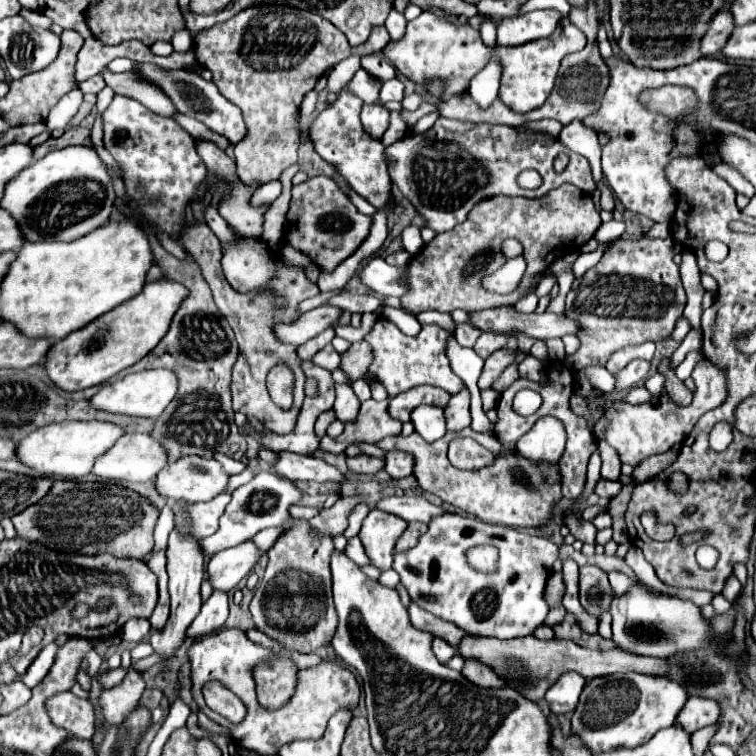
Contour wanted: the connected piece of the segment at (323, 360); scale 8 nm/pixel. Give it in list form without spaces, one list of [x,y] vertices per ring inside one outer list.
[[[326,345],[320,353],[316,353],[316,357],[312,359],[316,365],[328,369],[328,371],[334,371],[340,367],[340,355],[334,351],[332,345]]]

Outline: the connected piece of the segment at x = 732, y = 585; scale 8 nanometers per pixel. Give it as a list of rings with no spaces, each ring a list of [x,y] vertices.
[[[730,575],[730,579],[726,579],[726,585],[724,585],[724,589],[722,589],[722,595],[724,595],[728,601],[736,601],[740,589],[742,589],[740,581],[738,581],[734,575]]]

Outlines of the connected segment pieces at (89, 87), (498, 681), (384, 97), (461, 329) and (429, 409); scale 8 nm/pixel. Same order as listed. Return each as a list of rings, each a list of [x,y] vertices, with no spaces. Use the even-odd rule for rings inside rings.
[[[94,75],[94,77],[90,77],[88,81],[84,81],[82,85],[80,85],[80,89],[82,89],[82,93],[98,93],[100,89],[104,89],[104,79],[100,77],[100,75]]]
[[[466,659],[464,661],[462,675],[470,683],[474,683],[476,687],[482,687],[482,689],[500,689],[500,687],[506,687],[506,681],[500,675],[496,675],[490,665],[484,665],[484,663],[474,661],[474,659]]]
[[[394,77],[390,81],[386,81],[382,85],[382,91],[380,91],[380,101],[386,103],[386,101],[402,101],[402,95],[404,95],[404,83]]]
[[[468,323],[458,325],[454,333],[456,333],[456,341],[458,341],[462,347],[474,347],[476,339],[482,335],[482,331],[478,331],[478,327],[472,327],[472,325],[468,325]]]
[[[418,405],[412,411],[412,423],[414,429],[426,439],[426,441],[436,441],[440,437],[444,437],[446,433],[446,423],[444,423],[444,411],[442,407],[434,407],[434,405]]]

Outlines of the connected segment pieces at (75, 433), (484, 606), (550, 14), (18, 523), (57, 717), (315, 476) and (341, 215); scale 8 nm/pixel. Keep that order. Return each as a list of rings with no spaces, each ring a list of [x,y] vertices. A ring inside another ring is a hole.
[[[62,421],[46,425],[28,437],[24,437],[18,445],[18,461],[36,469],[44,477],[54,479],[78,479],[84,481],[90,477],[94,461],[104,455],[122,435],[124,427],[108,421]]]
[[[446,513],[432,519],[428,531],[420,537],[416,547],[412,547],[406,553],[396,553],[392,569],[400,575],[402,585],[406,587],[410,599],[424,611],[440,619],[446,619],[450,623],[456,623],[458,627],[462,627],[472,635],[514,639],[514,637],[534,635],[534,631],[540,625],[544,625],[544,619],[548,615],[548,603],[544,601],[544,587],[556,559],[558,559],[558,547],[546,537],[520,533],[512,527],[490,525],[466,515]],[[478,545],[494,545],[498,549],[498,569],[494,573],[480,573],[468,565],[466,551]]]
[[[554,9],[530,11],[514,19],[500,19],[496,21],[498,43],[526,43],[540,39],[544,35],[550,35],[560,19],[562,13]]]
[[[56,481],[50,493],[36,505],[12,517],[18,537],[34,539],[52,549],[68,549],[70,553],[112,553],[118,557],[144,559],[154,547],[154,525],[158,509],[136,491],[110,483],[76,483]]]
[[[58,693],[50,699],[50,717],[52,723],[64,727],[80,739],[92,739],[94,735],[94,705],[72,693]]]
[[[278,453],[278,461],[270,467],[272,471],[278,471],[278,475],[298,483],[298,481],[344,481],[346,475],[342,475],[336,467],[328,465],[322,459],[316,457],[302,457],[302,455],[290,455],[290,453]]]
[[[318,175],[292,187],[284,239],[296,249],[302,249],[302,253],[312,257],[322,269],[332,271],[338,263],[342,263],[342,259],[350,257],[368,237],[370,227],[372,217],[360,213],[346,197],[346,193],[340,191],[334,179]]]

